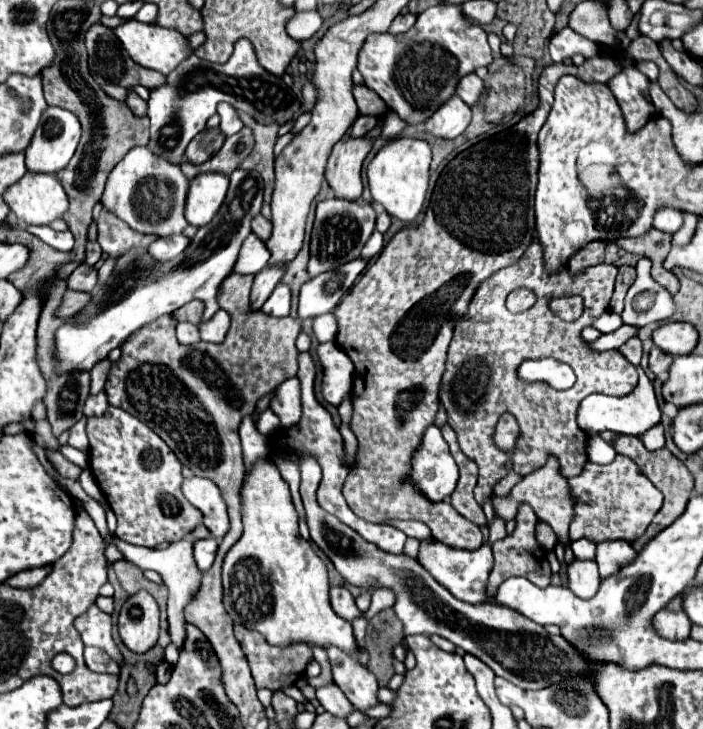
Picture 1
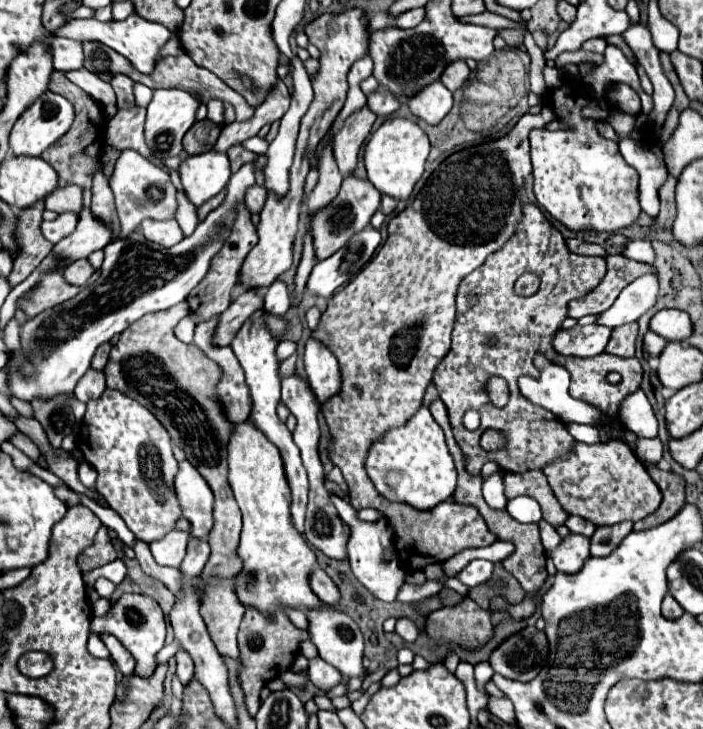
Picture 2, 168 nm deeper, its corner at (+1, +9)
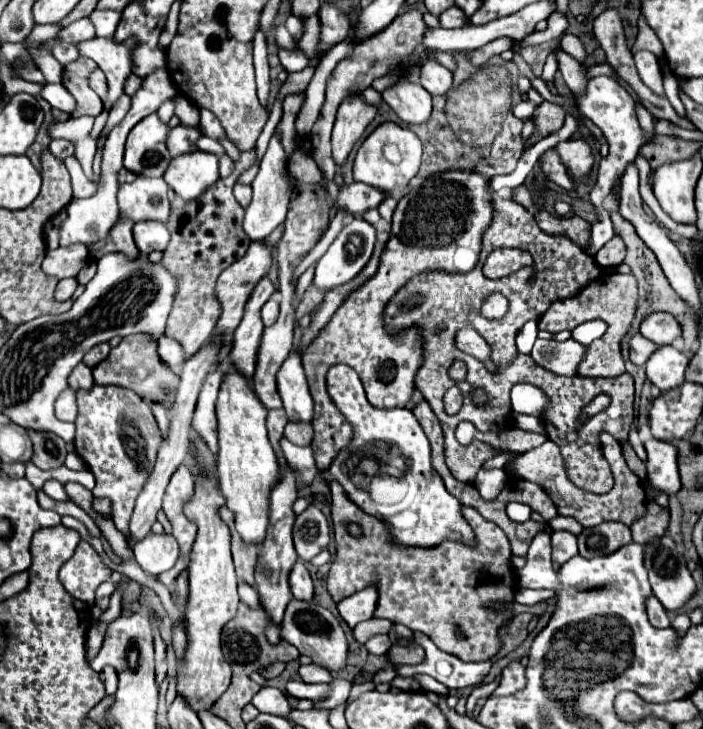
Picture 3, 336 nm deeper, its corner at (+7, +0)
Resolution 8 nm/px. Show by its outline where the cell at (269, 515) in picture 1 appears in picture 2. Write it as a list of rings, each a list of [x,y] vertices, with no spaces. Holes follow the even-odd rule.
[[[249,420],[237,424],[229,440],[229,484],[243,512],[243,530],[237,548],[243,570],[233,576],[239,602],[257,608],[265,618],[285,608],[303,612],[323,608],[325,604],[309,584],[309,576],[317,566],[317,556],[303,534],[295,530],[291,518],[291,488],[285,478],[283,460],[279,450]]]

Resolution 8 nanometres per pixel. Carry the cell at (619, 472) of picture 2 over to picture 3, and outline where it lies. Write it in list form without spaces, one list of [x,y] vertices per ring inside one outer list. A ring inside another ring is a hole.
[[[601,433],[601,447],[603,447],[603,453],[609,461],[609,467],[611,467],[611,473],[613,473],[613,479],[615,479],[615,485],[609,493],[603,493],[603,495],[595,495],[595,493],[589,493],[589,491],[583,491],[583,489],[577,489],[569,479],[567,479],[567,471],[563,467],[563,457],[557,449],[557,445],[553,445],[553,441],[545,441],[543,445],[527,451],[527,453],[521,453],[513,465],[511,465],[511,473],[519,479],[525,479],[525,481],[533,481],[537,485],[541,485],[551,501],[555,503],[559,515],[569,515],[569,517],[575,517],[583,527],[595,527],[599,523],[605,523],[605,521],[619,521],[619,523],[625,523],[625,525],[631,525],[633,521],[637,521],[637,517],[641,517],[641,513],[645,513],[645,505],[647,505],[647,495],[645,495],[645,489],[643,489],[643,483],[637,481],[637,477],[633,477],[633,473],[629,471],[629,467],[625,465],[625,459],[621,457],[621,447],[619,447],[619,441],[613,439],[611,433]]]

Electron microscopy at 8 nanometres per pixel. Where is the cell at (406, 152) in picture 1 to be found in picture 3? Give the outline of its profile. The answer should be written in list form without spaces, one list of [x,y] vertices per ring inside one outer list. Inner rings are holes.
[[[391,121],[381,123],[357,149],[357,155],[353,161],[353,179],[373,185],[385,193],[393,191],[395,187],[405,187],[419,171],[421,151],[423,151],[423,145],[411,129],[405,129]]]

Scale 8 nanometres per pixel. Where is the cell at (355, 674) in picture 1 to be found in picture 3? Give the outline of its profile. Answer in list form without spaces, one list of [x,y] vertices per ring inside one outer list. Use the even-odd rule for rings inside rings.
[[[289,601],[287,609],[285,609],[285,617],[281,623],[281,639],[291,643],[293,647],[299,649],[301,655],[307,655],[313,659],[313,663],[325,667],[325,669],[333,669],[339,671],[345,667],[347,661],[347,639],[345,633],[339,625],[339,621],[331,615],[329,609],[315,605],[315,603],[307,603],[307,601]]]

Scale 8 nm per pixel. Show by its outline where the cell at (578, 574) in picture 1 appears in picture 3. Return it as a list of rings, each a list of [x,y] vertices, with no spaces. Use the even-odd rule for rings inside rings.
[[[553,531],[551,533],[551,549],[553,549],[553,561],[563,565],[571,557],[577,555],[577,539],[569,531]]]

